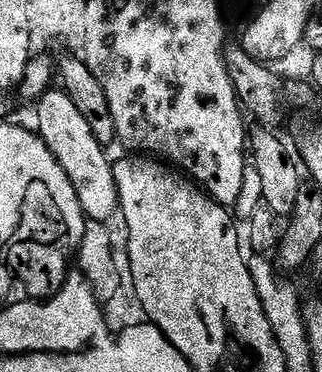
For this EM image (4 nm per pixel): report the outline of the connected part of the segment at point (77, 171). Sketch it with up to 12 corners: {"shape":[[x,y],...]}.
{"shape":[[52,87],[36,106],[41,138],[80,199],[100,210],[119,191],[75,96]]}

